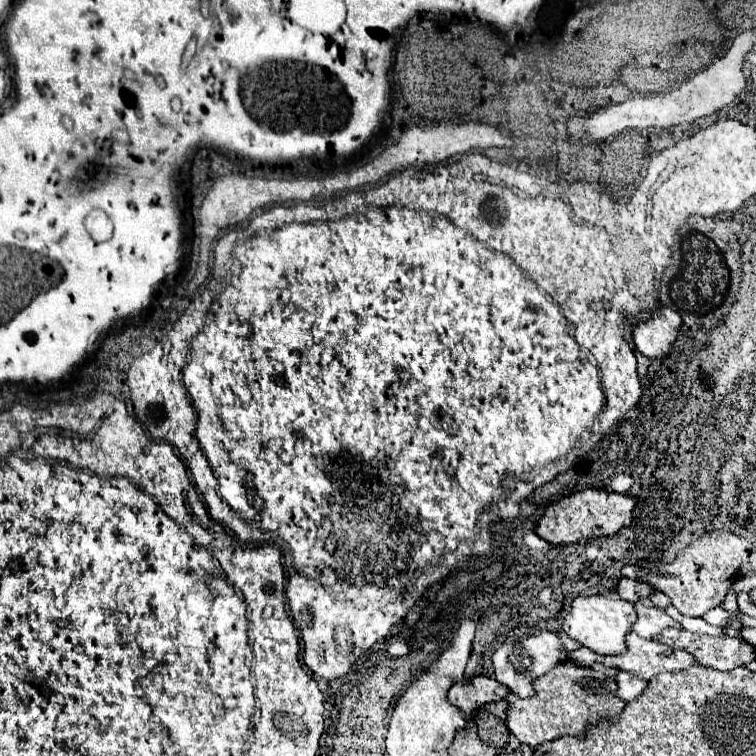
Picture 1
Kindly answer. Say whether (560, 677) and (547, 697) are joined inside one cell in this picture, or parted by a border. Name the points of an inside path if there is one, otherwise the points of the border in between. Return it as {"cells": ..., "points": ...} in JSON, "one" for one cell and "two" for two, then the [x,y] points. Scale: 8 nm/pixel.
{"cells":"one","points":[[553,688]]}

